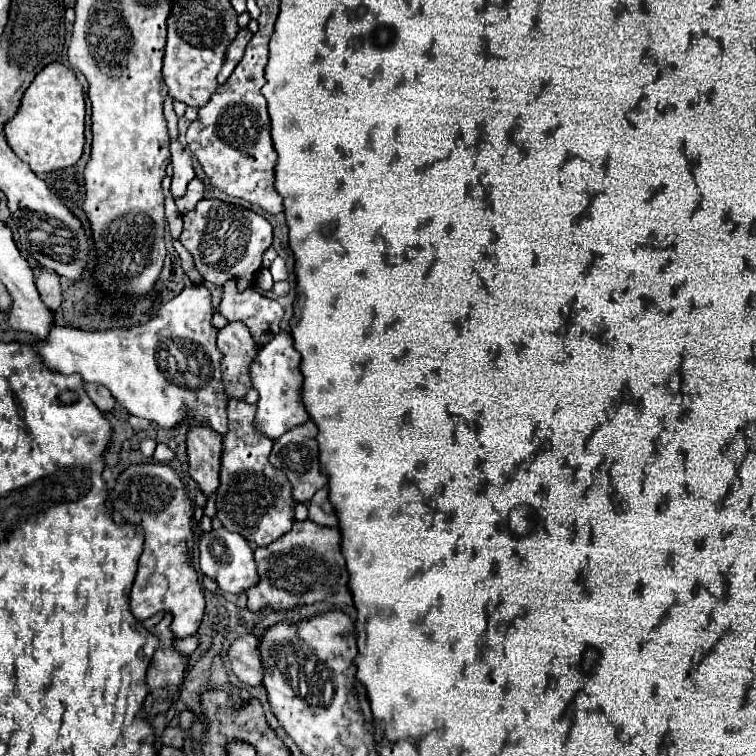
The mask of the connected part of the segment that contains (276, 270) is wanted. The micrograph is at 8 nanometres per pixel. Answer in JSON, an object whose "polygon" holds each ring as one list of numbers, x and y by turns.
{"polygon":[[275,258,275,260,273,260,273,264,269,266,269,272,271,272,271,276,273,276,273,280,275,280,275,282,279,282,279,280,287,280,285,262,283,262,281,258]]}

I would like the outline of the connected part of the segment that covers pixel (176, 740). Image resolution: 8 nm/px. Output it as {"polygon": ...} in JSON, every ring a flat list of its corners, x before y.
{"polygon":[[179,726,177,728,167,728,165,734,163,734,163,742,171,744,175,748,183,748,183,744,185,744,185,732]]}

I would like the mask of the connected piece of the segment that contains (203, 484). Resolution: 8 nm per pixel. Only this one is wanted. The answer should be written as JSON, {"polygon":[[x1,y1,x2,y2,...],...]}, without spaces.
{"polygon":[[193,426,187,434,189,474,209,498,219,488,219,470,223,454,223,436,209,428]]}

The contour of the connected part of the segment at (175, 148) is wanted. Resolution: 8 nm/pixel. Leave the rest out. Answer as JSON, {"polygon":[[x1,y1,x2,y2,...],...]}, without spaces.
{"polygon":[[179,140,171,142,171,162,173,162,173,178,171,178,171,188,169,190,171,190,173,200,179,200,185,194,191,178,195,178,191,158,183,150]]}

